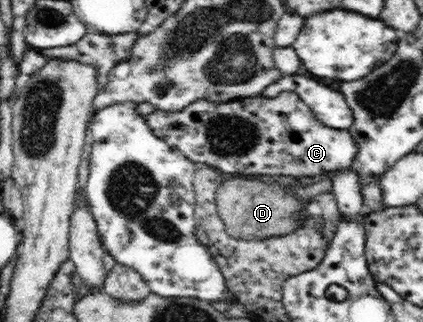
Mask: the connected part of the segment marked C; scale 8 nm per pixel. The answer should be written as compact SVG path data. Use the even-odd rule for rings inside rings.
M281 91L269 99L260 95L232 102L200 99L178 112L157 109L146 116L146 123L195 165L216 167L227 174L317 179L351 168L359 153L350 130L326 127L292 91Z

